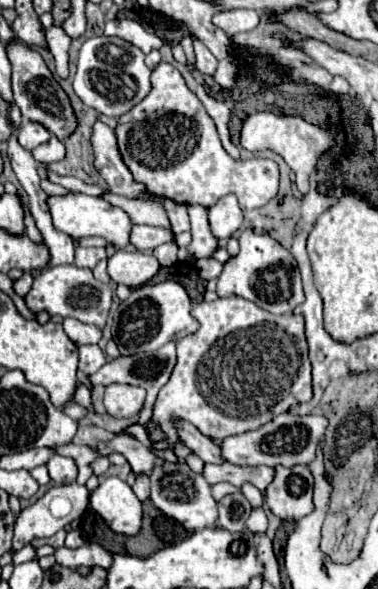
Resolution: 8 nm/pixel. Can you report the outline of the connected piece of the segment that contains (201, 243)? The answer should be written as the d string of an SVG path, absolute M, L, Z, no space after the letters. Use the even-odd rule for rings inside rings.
M189 205L189 219L191 219L193 241L187 249L179 249L179 261L187 261L189 255L193 255L195 259L209 257L217 247L217 239L213 237L207 223L207 207Z

